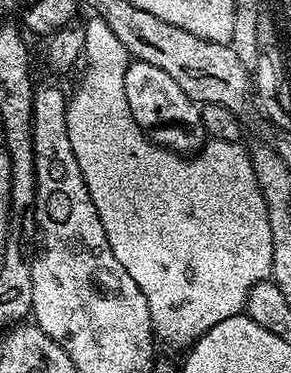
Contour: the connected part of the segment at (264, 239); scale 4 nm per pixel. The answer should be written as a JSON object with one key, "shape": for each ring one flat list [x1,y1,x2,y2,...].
{"shape":[[92,16,89,17,89,22,83,23,84,31,86,32,86,44,88,49,85,50,83,61,88,62,88,71,84,74,84,79,80,82,80,87,67,99,68,111,66,112,66,128,70,136,70,148,74,148,74,156,78,160,78,168,82,168,82,176,86,180,86,188,90,192,90,200,94,204,94,208,98,208,98,216,102,220,102,228,106,228,106,240,110,240,110,248,114,252,114,260,118,260,118,264,122,264,122,268,126,268,126,272,130,272,134,284,138,284,138,288,142,288,142,296,146,296,146,308,150,308,150,320,152,321,152,329,155,337,160,338,164,342,169,342,172,346,184,346,183,348,191,347,192,343,198,339,210,328,214,328,214,324,222,324,222,320,230,320,235,314,241,313,245,309,248,302,248,290,259,282,267,282,271,279,271,260,273,259,273,245,271,244,270,221,267,215,266,200,263,199,262,188,259,187,258,179,254,172,254,164,252,163,251,153,247,149,243,150,243,145,240,142,218,142,215,140,205,141,202,149,199,152,193,153,191,156,185,156,183,153,168,150,164,146,157,146,151,138,145,134,143,128,134,120,134,116,130,112,130,104,126,100,126,84,124,77,128,71,130,56,126,52,126,48,122,48,122,44,118,40,118,36,114,36,114,31,106,24,106,20]]}

